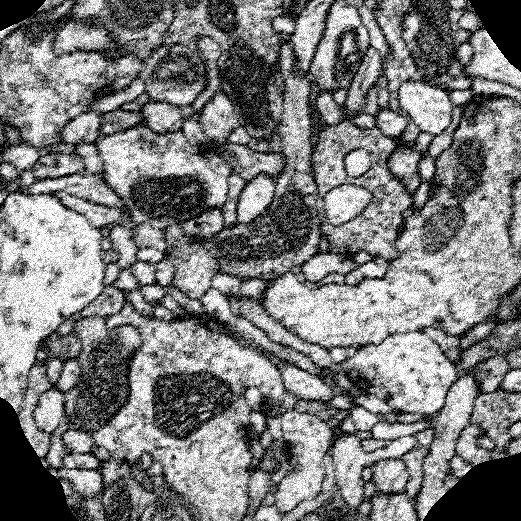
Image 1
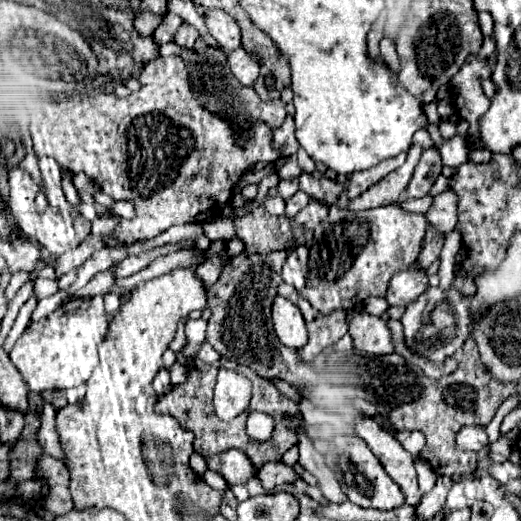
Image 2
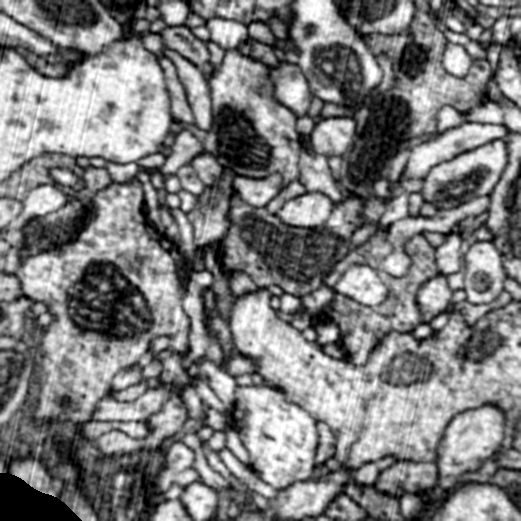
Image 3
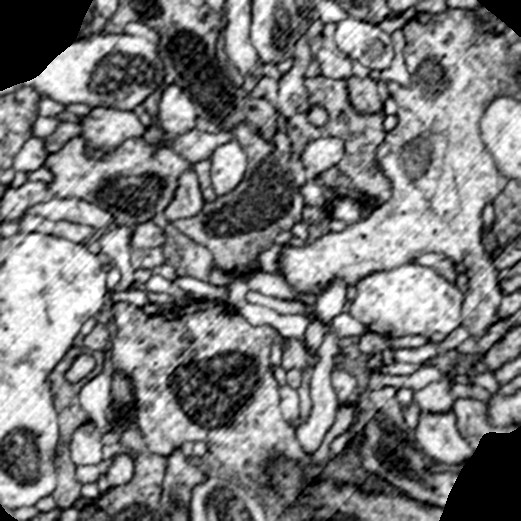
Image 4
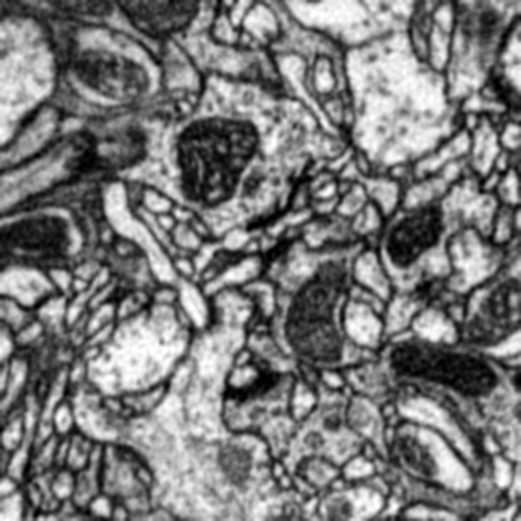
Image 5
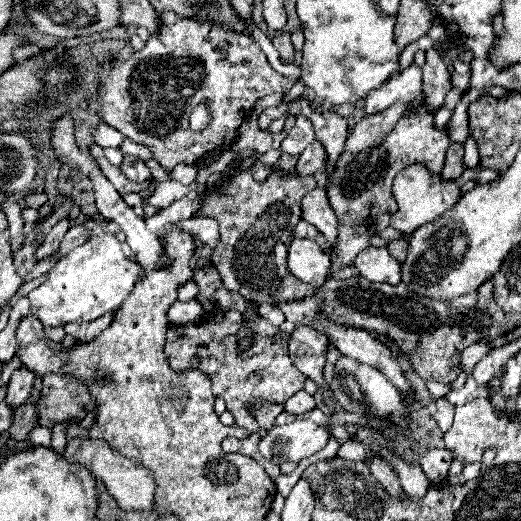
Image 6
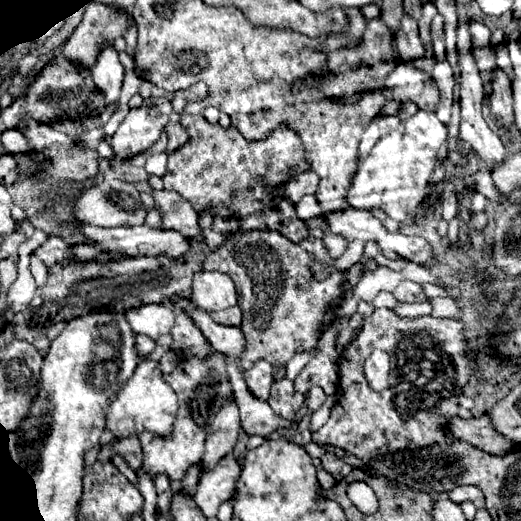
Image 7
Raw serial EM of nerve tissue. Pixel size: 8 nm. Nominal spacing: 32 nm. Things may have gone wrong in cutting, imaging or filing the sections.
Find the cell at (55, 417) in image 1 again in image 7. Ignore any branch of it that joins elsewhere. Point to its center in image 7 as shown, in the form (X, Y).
(445, 513)

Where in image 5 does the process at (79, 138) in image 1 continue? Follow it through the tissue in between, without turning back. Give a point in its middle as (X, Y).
(509, 191)

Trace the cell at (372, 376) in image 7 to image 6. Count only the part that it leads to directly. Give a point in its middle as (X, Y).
(200, 118)

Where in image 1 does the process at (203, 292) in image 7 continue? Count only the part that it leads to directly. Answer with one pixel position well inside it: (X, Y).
(257, 193)

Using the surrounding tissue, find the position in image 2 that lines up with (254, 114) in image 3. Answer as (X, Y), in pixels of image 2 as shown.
(373, 252)

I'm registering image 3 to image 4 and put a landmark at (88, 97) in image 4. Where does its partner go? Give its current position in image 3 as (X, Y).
(303, 52)

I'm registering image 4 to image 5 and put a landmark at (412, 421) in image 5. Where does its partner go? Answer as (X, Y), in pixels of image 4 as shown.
(260, 61)

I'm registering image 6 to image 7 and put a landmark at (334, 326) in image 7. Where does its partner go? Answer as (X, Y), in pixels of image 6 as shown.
(220, 173)

